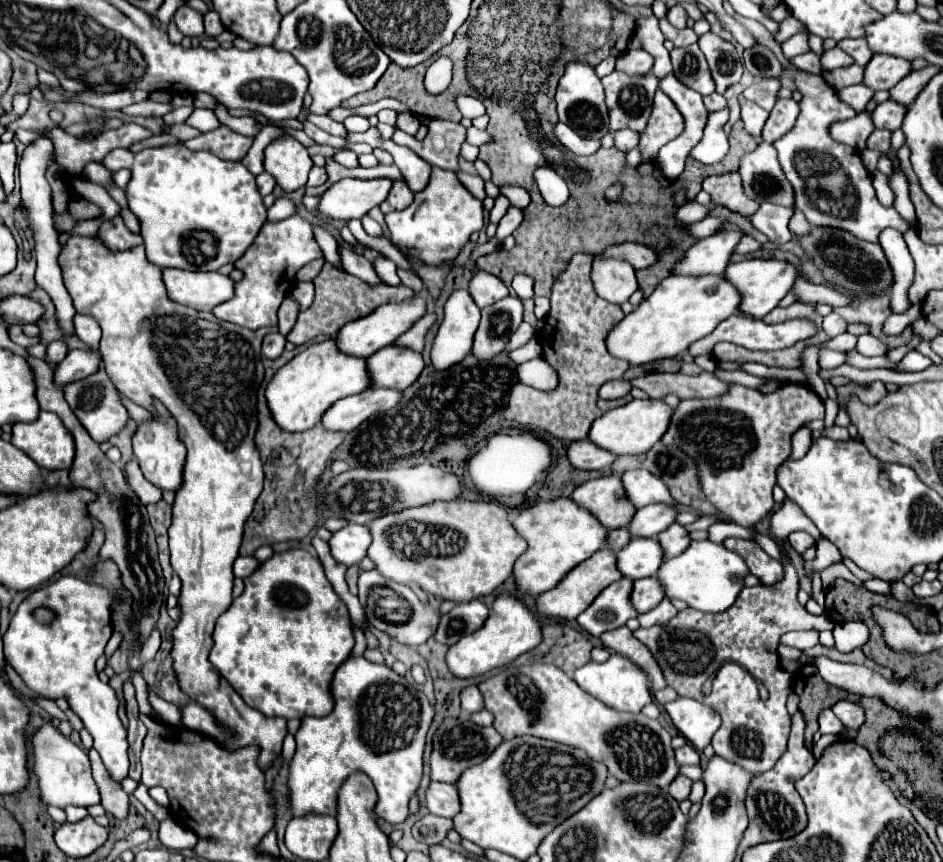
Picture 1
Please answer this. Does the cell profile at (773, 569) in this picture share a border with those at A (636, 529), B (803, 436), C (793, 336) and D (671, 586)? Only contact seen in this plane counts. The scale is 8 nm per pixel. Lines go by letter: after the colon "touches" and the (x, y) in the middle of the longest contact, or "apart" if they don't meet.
A: apart
B: apart
C: apart
D: touches (739, 554)

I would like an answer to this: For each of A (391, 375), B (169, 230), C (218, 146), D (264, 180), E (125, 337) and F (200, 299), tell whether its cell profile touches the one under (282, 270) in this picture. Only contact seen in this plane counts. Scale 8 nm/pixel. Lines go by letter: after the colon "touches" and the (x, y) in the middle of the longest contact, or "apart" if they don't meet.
A: apart
B: touches (252, 241)
C: apart
D: apart
E: touches (236, 323)
F: touches (227, 299)

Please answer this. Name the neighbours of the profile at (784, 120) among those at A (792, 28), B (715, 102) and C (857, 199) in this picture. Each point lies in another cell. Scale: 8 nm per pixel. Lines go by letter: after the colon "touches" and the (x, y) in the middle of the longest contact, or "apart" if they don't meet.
A: apart
B: apart
C: touches (791, 127)

